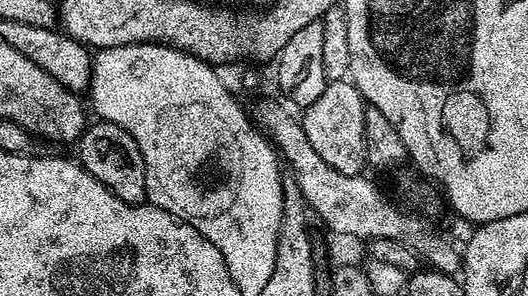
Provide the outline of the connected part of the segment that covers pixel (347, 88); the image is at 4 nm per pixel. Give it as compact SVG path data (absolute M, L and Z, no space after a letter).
M349 79L332 80L327 83L324 94L320 94L320 98L316 98L316 102L301 113L302 129L304 134L308 134L308 142L312 142L316 154L320 154L320 158L324 158L332 170L340 170L340 174L360 176L367 167L364 142L366 107L366 101L353 82Z

